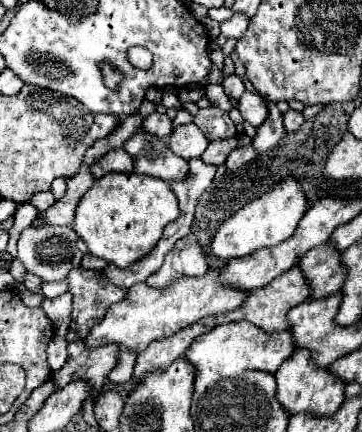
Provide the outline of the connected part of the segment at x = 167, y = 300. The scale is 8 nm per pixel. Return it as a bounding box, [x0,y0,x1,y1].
[83,270,247,352]

